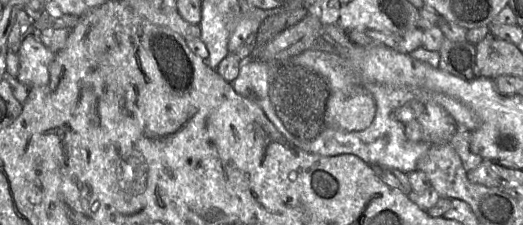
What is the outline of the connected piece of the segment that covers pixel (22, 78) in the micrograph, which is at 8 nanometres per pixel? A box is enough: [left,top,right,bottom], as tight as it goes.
[16,33,56,88]

